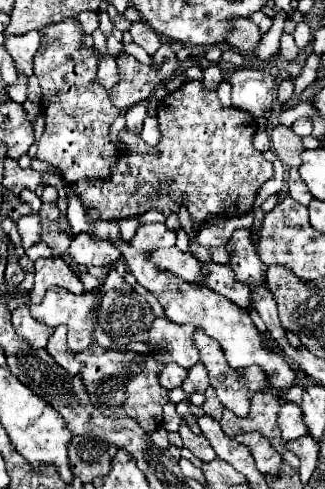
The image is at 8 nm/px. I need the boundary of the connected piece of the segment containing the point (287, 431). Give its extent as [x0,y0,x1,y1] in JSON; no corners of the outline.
[277,403,307,443]

